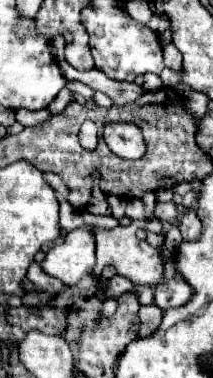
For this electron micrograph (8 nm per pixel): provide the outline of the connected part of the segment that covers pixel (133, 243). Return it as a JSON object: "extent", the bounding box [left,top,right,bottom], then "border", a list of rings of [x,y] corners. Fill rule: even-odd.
{"extent":[93,221,163,287],"border":[[[133,221],[127,227],[115,227],[115,229],[101,229],[95,227],[93,235],[95,235],[95,255],[96,265],[93,275],[101,276],[104,266],[113,265],[117,269],[119,275],[127,277],[133,281],[133,285],[149,285],[155,287],[161,279],[163,279],[163,263],[161,257],[157,253],[157,249],[153,249],[147,241],[139,241],[135,231],[141,227],[141,221]]]}

